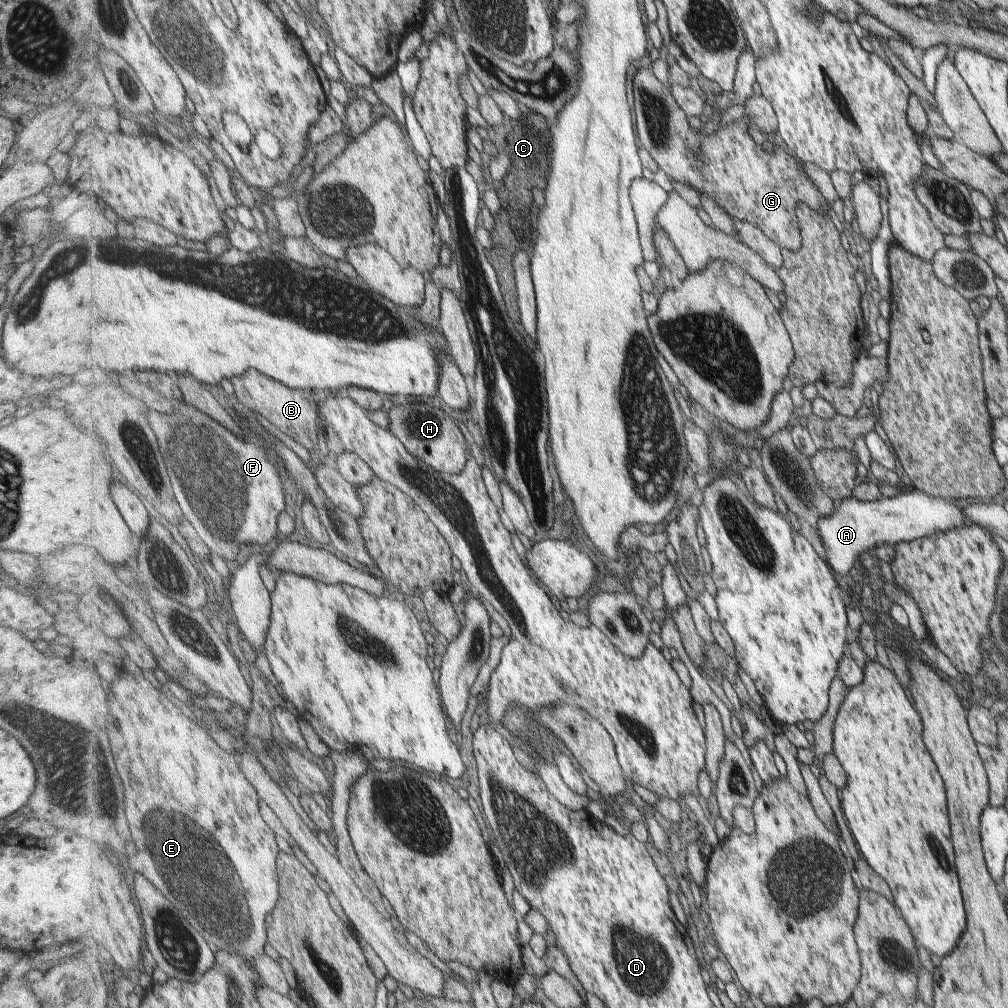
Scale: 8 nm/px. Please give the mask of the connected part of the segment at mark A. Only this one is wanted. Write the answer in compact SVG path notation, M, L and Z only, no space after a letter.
M913 486L910 492L902 489L895 497L888 499L881 496L876 502L859 501L854 497L843 499L834 505L831 514L816 522L816 530L827 564L836 575L841 576L840 580L845 580L861 554L871 553L879 544L896 545L922 539L937 531L964 526L965 522L962 510L949 504L949 500L927 494Z

